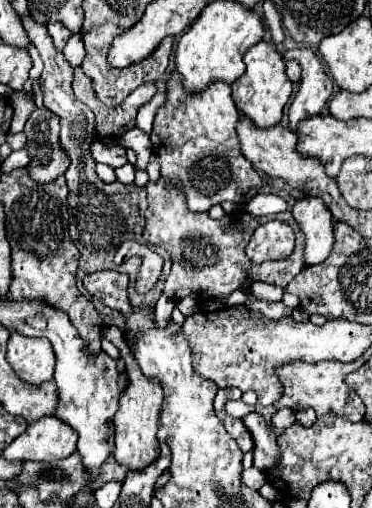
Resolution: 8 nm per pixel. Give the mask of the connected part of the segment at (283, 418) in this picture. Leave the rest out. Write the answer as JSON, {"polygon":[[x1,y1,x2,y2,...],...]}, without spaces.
{"polygon":[[279,409,273,417,271,417,271,427,275,429,287,429,295,423,295,413,291,409]]}

